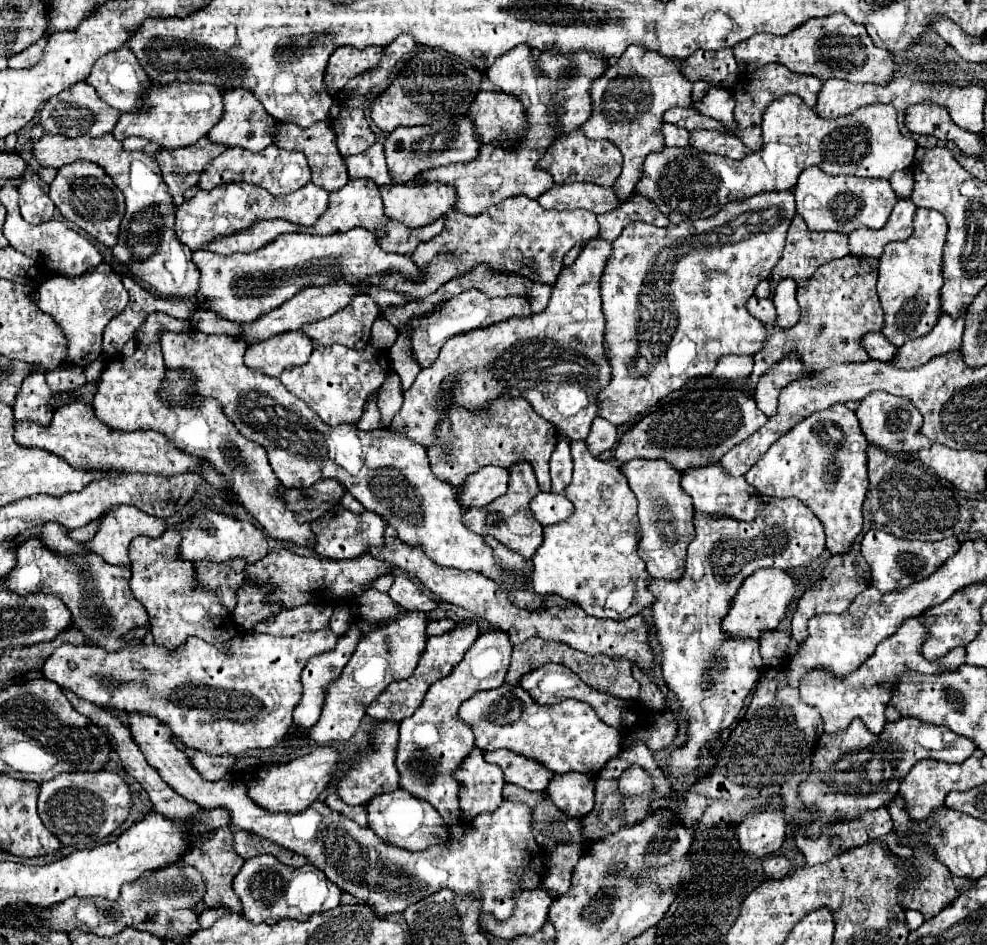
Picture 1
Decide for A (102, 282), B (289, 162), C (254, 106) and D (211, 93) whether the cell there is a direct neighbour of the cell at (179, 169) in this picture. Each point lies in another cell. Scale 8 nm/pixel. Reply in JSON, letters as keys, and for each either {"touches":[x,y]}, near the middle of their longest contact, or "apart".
{"A":"apart","B":{"touches":[205,167]},"C":{"touches":[216,143]},"D":{"touches":[179,147]}}

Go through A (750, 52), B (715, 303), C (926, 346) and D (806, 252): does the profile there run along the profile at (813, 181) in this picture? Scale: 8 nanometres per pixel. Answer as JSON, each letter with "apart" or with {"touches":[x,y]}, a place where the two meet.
{"A":"apart","B":{"touches":[795,200]},"C":"apart","D":{"touches":[820,230]}}

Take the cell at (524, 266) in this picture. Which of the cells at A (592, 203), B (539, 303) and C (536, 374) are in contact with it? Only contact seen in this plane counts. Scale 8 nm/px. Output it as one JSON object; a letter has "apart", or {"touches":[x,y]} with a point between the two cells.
{"A":{"touches":[564,209]},"B":{"touches":[542,282]},"C":{"touches":[590,239]}}

